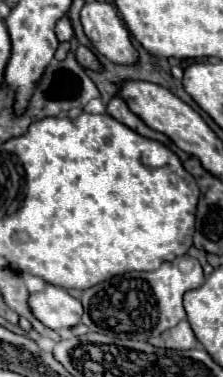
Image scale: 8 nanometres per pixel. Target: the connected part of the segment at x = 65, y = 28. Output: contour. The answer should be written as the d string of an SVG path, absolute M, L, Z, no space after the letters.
M61 18L61 20L57 22L55 34L57 34L57 40L59 40L59 42L65 42L65 40L71 40L71 38L73 38L73 28L71 28L71 24L69 24L67 18Z

